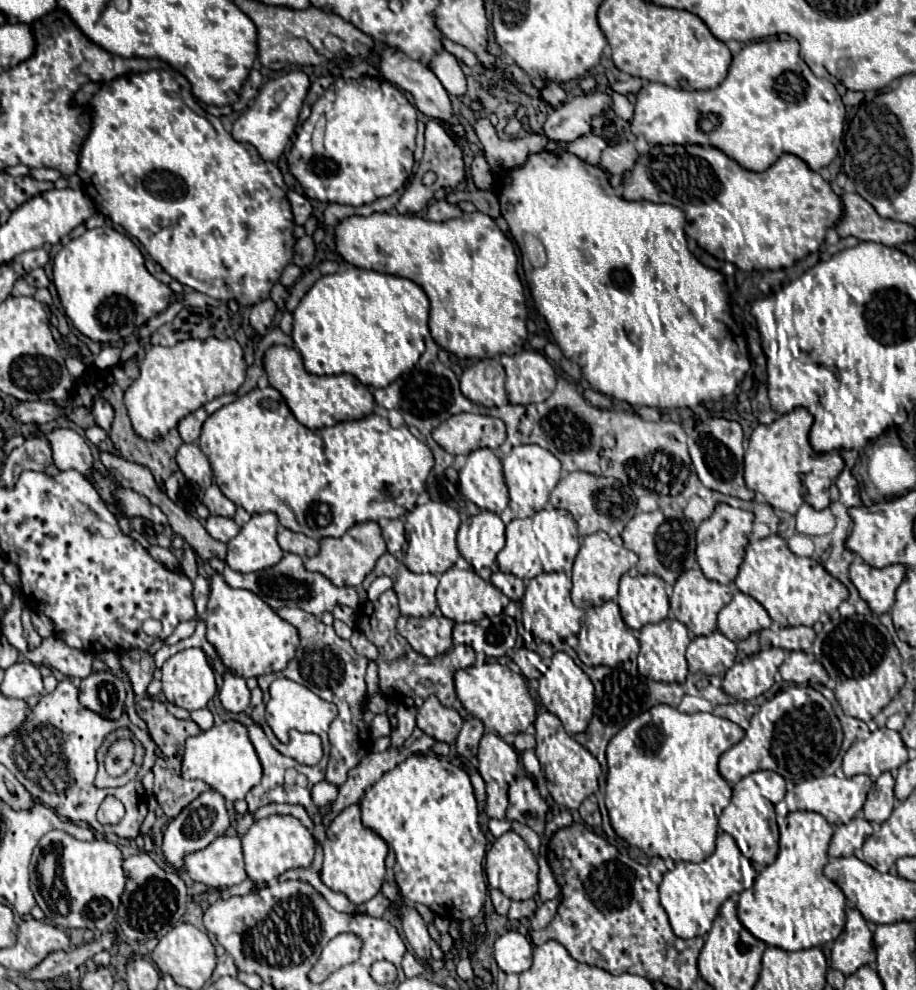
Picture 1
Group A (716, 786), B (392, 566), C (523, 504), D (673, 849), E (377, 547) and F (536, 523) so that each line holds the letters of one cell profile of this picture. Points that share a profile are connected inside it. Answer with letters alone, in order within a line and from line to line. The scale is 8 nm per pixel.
A D
B
C
E
F

